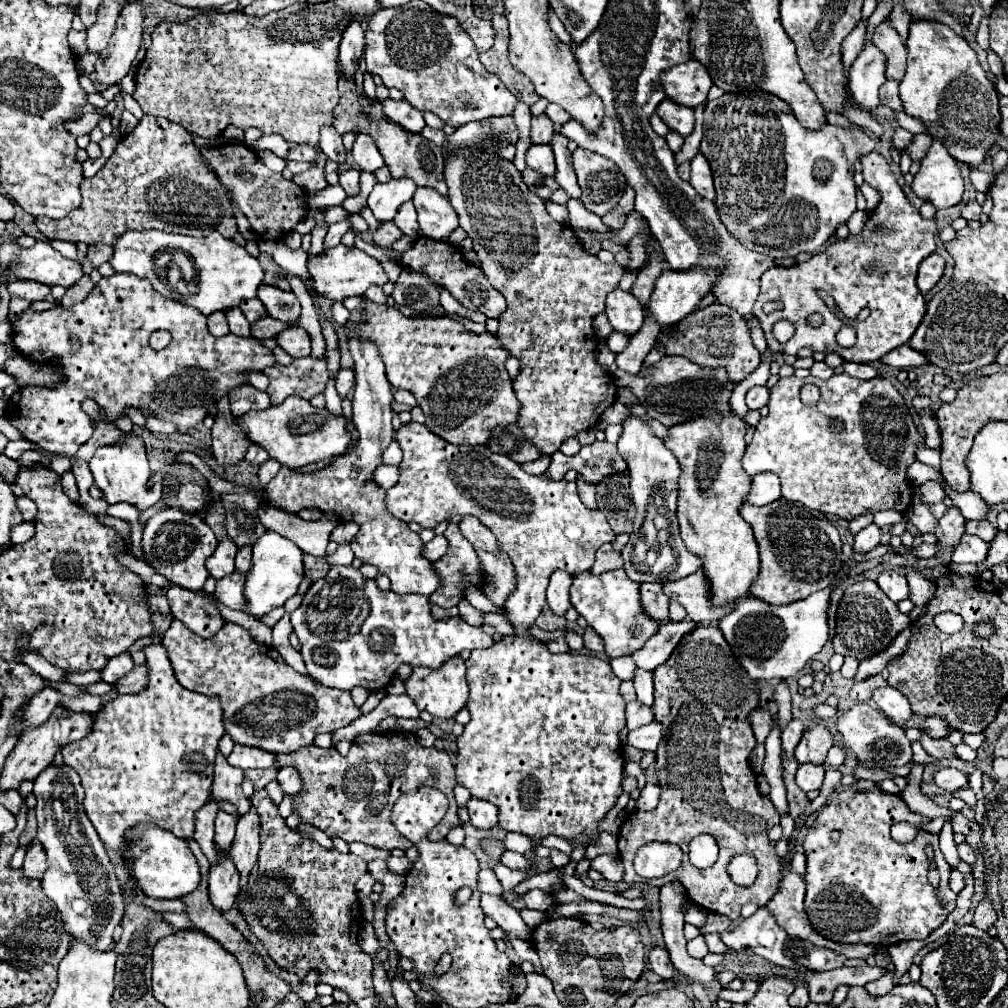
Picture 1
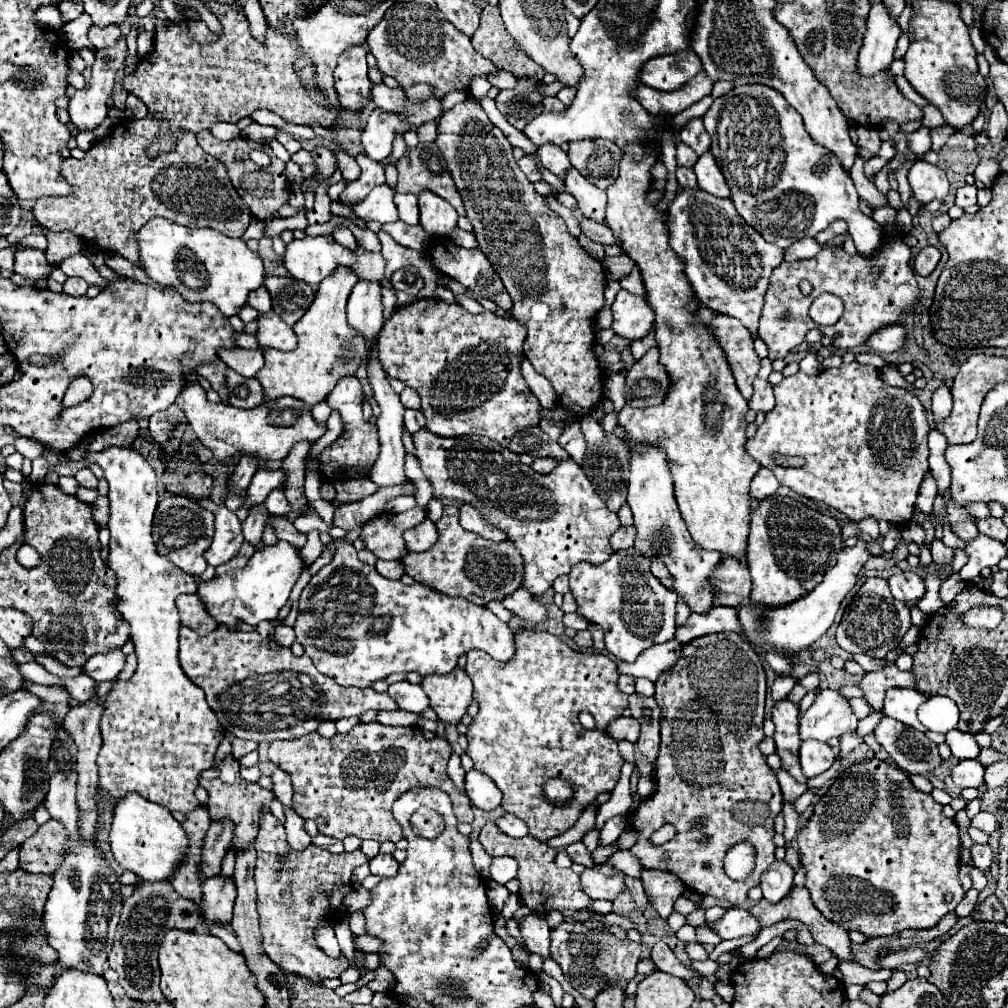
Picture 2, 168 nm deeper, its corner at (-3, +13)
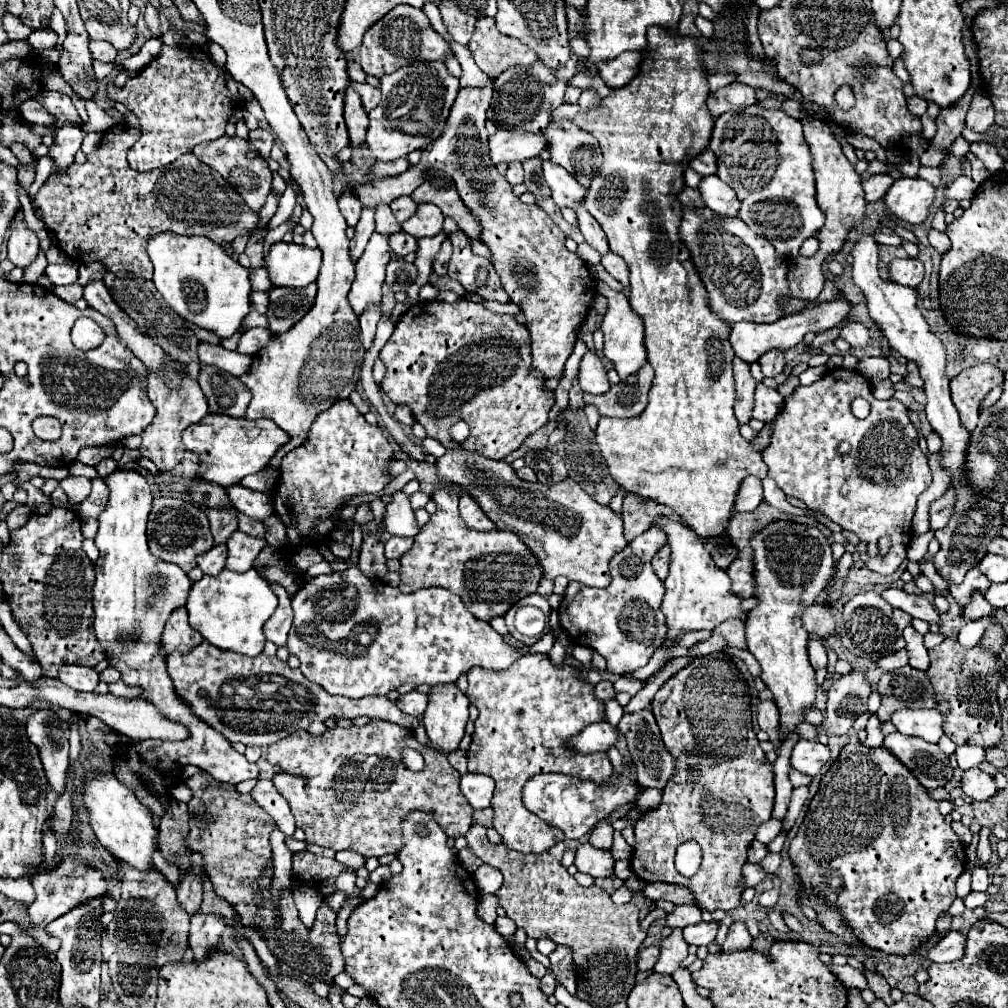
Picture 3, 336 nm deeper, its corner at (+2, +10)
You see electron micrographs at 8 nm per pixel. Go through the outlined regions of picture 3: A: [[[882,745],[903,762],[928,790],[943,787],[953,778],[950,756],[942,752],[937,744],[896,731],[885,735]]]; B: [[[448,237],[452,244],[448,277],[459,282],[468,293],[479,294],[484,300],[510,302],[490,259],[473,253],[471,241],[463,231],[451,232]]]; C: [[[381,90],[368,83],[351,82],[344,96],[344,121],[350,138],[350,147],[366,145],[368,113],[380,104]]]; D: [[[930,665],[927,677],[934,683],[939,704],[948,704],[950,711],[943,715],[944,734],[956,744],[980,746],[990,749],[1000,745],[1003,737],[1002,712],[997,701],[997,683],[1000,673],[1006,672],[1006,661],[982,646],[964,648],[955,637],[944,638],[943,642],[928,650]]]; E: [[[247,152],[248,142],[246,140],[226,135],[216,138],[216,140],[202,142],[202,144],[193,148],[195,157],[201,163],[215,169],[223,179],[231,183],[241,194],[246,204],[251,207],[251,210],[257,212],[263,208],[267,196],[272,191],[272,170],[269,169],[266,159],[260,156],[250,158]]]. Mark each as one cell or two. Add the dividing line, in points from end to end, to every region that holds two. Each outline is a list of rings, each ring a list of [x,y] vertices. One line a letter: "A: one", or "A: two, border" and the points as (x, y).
A: one
B: one
C: two, border (350, 85), (358, 95), (359, 103), (368, 112)
D: one
E: one

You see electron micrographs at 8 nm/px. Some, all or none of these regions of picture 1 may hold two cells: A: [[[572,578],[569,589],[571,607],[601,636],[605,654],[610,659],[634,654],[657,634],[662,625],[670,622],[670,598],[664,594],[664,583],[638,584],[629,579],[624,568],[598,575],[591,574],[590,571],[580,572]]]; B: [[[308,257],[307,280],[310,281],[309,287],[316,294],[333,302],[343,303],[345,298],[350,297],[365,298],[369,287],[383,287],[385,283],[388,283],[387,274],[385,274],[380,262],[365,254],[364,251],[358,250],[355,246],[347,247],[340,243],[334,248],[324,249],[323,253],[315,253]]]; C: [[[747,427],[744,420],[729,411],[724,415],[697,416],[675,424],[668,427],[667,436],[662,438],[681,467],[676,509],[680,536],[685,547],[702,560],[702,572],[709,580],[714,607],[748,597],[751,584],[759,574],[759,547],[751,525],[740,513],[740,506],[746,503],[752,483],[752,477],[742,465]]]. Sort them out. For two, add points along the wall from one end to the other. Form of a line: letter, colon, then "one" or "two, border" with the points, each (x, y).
A: two, border (640, 584), (641, 606), (651, 618), (654, 618), (661, 625)
B: one
C: one

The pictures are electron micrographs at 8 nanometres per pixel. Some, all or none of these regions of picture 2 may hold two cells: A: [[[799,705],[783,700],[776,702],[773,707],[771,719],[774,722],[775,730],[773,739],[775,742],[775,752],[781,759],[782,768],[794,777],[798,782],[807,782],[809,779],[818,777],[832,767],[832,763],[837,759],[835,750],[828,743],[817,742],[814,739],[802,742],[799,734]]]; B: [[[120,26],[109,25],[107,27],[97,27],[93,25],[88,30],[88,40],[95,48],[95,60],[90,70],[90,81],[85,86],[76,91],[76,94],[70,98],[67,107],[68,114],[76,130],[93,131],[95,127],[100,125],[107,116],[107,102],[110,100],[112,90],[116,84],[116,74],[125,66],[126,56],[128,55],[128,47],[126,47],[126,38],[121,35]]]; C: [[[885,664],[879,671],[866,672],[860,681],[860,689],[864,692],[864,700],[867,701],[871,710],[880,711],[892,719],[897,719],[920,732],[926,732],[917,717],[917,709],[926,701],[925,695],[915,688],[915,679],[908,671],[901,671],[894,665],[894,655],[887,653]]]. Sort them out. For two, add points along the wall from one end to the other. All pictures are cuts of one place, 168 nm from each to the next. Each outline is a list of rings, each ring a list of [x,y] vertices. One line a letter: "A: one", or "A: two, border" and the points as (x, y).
A: two, border (803, 742), (798, 750), (798, 761), (800, 770), (806, 780)
B: two, border (121, 35), (111, 45), (101, 46), (95, 50)
C: two, border (915, 688), (891, 686), (884, 693), (881, 709)

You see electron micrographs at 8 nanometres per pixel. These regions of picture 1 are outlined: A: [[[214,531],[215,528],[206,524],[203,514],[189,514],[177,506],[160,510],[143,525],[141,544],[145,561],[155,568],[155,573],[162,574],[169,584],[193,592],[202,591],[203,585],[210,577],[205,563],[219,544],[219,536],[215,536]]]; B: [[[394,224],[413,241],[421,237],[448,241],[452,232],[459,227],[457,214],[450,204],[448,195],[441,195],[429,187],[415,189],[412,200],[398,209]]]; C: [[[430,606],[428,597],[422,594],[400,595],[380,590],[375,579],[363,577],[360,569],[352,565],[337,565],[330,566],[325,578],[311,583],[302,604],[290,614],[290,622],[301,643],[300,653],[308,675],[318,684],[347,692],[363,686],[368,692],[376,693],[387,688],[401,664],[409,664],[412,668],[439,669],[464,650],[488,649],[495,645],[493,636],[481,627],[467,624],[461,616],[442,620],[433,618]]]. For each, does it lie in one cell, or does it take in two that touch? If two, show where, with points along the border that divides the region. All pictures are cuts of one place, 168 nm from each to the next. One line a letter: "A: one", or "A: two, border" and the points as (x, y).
A: one
B: two, border (412, 200), (417, 218), (422, 236)
C: one

